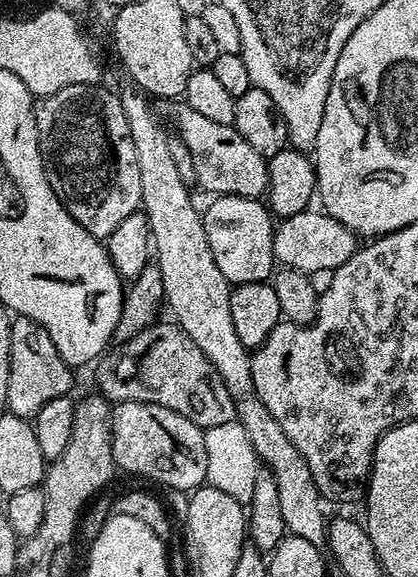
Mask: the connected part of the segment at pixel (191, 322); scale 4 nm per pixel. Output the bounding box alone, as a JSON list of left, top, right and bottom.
[118,80,328,548]

